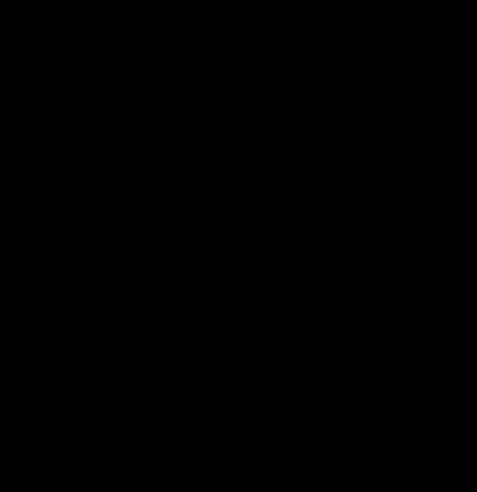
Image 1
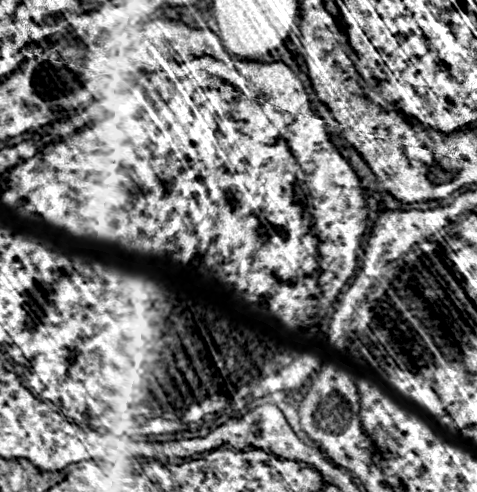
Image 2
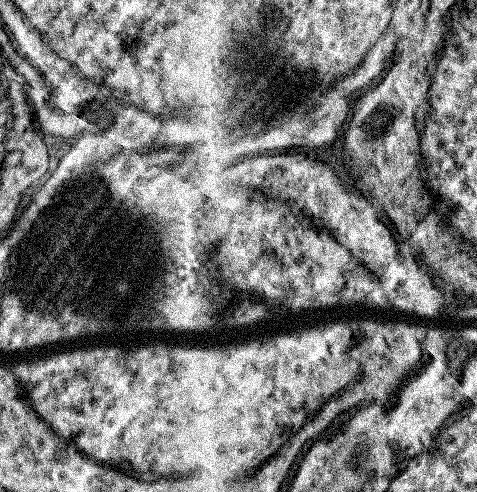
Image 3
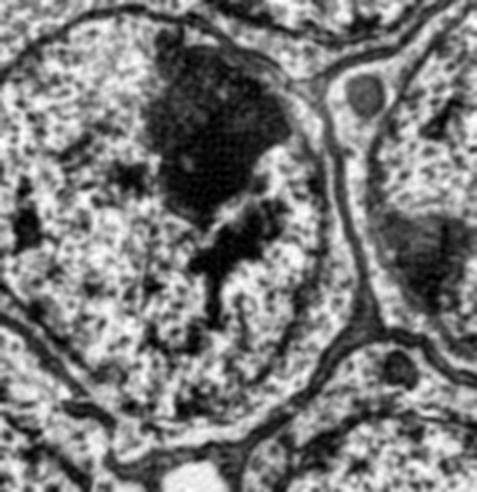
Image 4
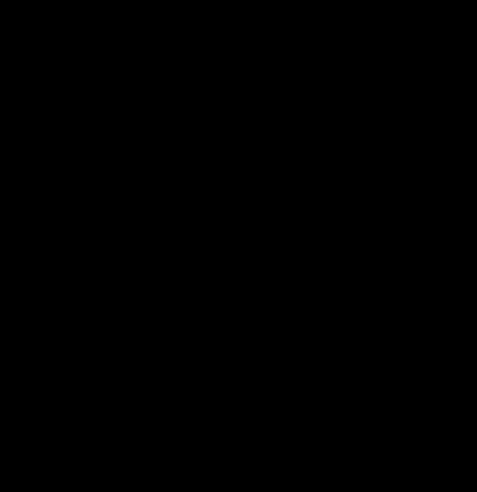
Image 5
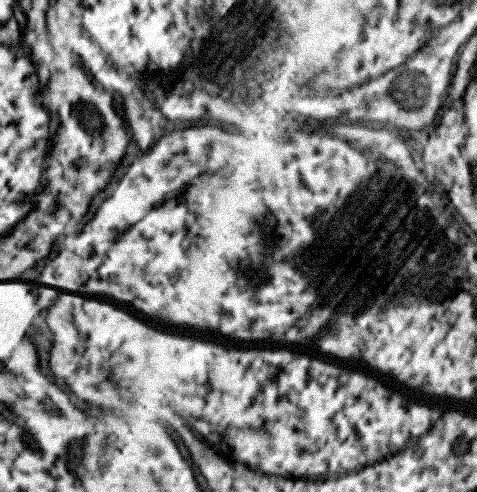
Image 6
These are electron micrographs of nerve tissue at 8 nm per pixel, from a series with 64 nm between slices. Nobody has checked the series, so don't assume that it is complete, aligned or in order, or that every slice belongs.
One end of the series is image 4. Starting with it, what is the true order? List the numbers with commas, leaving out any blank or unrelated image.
4, 3, 6, 2

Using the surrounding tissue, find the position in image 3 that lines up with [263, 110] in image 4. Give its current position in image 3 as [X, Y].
[75, 201]

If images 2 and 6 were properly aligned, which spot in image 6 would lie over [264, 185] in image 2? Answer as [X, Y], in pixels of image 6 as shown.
[157, 248]

